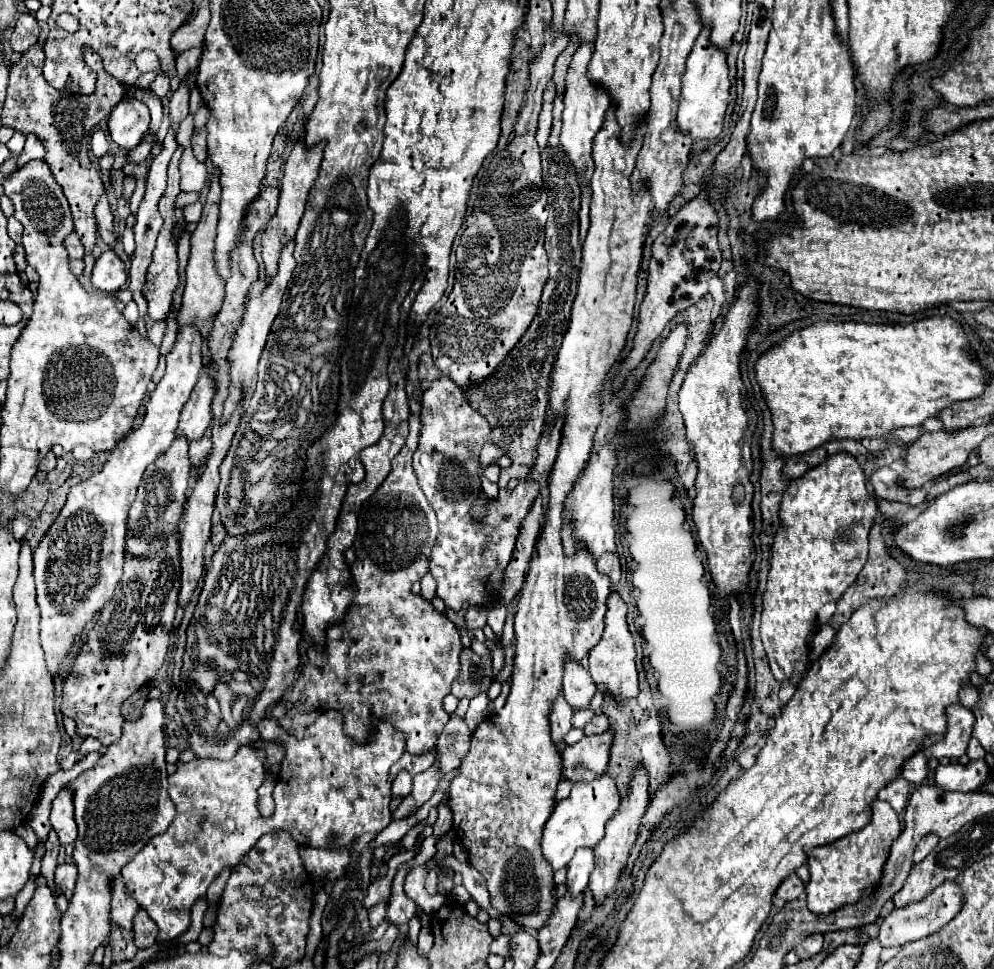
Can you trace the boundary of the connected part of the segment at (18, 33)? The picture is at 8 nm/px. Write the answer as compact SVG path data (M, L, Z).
M31 13L19 15L15 29L13 29L13 37L11 37L13 51L25 53L29 47L33 47L37 43L39 33L41 33L41 27L39 27L35 15L31 15Z

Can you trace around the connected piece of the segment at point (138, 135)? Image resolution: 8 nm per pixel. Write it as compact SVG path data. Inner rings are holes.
M119 101L109 117L109 135L125 151L135 149L149 129L149 109L145 103Z

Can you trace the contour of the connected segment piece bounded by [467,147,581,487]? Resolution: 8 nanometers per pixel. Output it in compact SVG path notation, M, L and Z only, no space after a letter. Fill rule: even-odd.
M547 147L543 153L543 183L549 193L549 217L545 225L545 251L549 257L549 279L543 287L543 297L539 303L539 311L513 349L509 357L501 363L501 369L489 383L481 389L473 389L467 393L471 405L483 413L489 421L493 433L491 441L507 451L513 459L509 469L501 471L499 487L505 487L509 479L527 479L537 463L537 443L545 427L545 409L547 409L547 389L549 389L549 373L553 369L553 361L557 357L557 349L561 345L561 337L569 325L569 311L577 289L579 267L581 267L581 243L579 243L579 201L581 189L577 185L573 167L565 161L565 153L561 149Z

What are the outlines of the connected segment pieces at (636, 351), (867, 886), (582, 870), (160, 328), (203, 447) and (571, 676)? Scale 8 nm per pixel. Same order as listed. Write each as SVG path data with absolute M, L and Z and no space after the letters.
M705 183L705 189L691 199L687 205L681 207L681 211L671 219L667 229L653 241L653 257L649 265L649 283L647 283L647 295L639 309L639 329L635 335L635 345L629 357L621 363L621 371L617 379L613 381L613 389L619 389L633 371L645 353L649 351L651 343L663 333L665 325L685 307L697 303L709 287L709 279L719 271L721 265L721 251L717 245L717 231L719 231L719 215L715 205L711 203L709 189L713 183Z
M877 799L871 809L873 817L867 827L835 843L821 845L809 851L811 881L807 883L807 905L811 913L829 915L845 905L857 903L863 897L871 897L877 891L883 877L883 867L891 853L891 845L901 835L901 823L887 801Z
M581 847L575 851L575 857L569 863L569 873L567 873L567 885L571 895L579 895L585 891L587 881L591 871L595 869L595 853L591 847Z
M145 317L145 325L147 325L147 337L151 343L155 343L157 347L161 345L163 337L165 337L165 331L167 331L167 321L153 321L151 317Z
M211 427L205 429L205 435L201 439L189 443L189 459L191 459L191 465L193 465L193 479L199 477L201 469L205 467L205 461L209 459L209 453L211 453L209 433L211 433Z
M565 665L565 685L563 695L571 709L585 709L589 707L595 695L595 683L589 673L581 665Z

